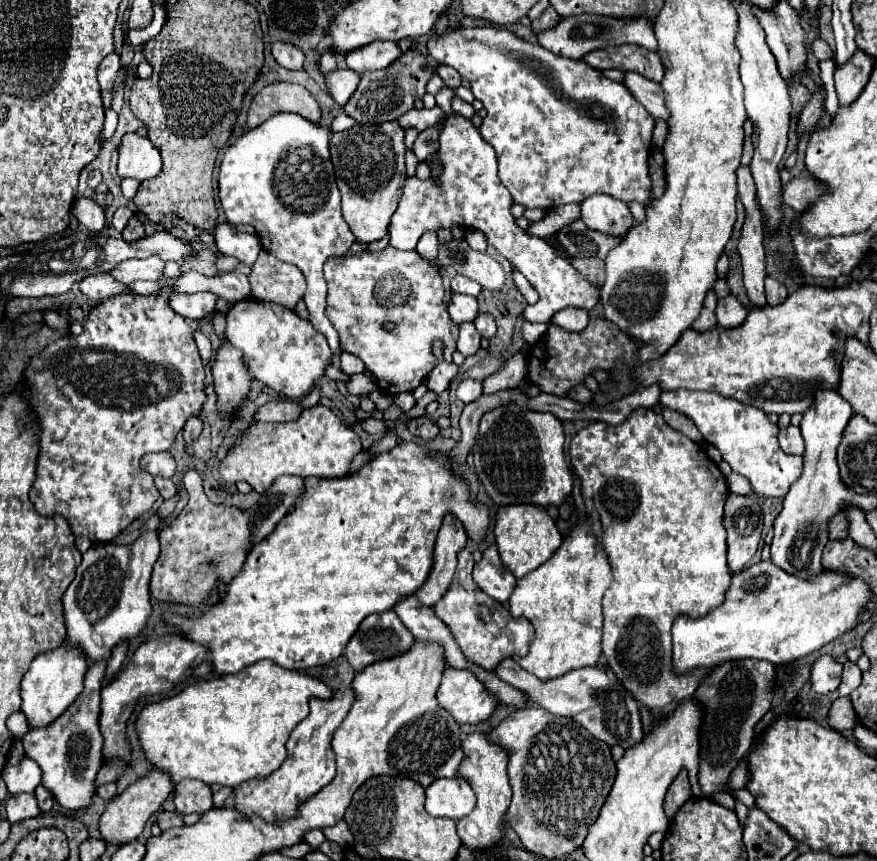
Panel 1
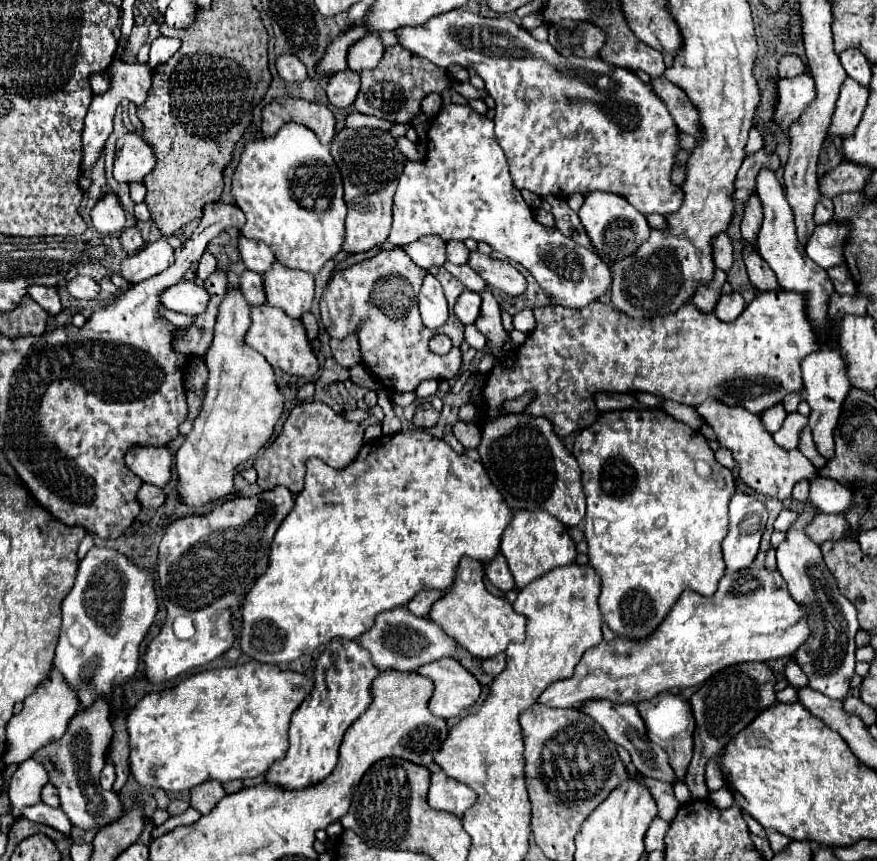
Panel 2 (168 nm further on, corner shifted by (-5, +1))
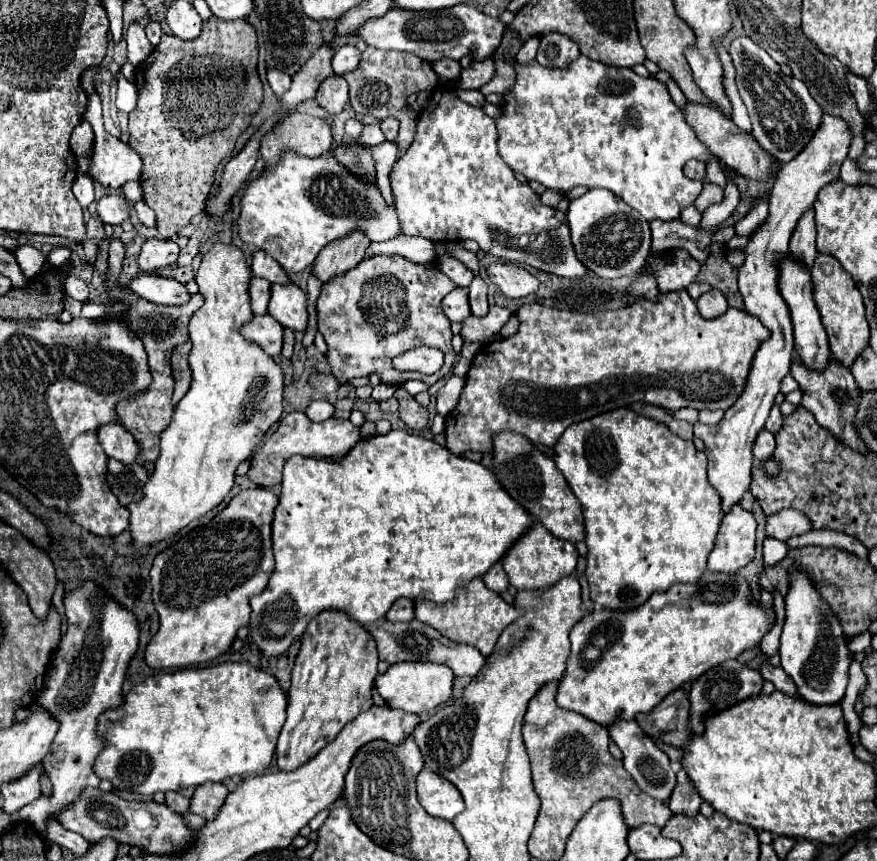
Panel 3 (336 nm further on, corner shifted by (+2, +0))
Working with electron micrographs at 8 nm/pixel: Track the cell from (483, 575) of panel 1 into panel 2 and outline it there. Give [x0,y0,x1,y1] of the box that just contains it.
[486,554,516,592]

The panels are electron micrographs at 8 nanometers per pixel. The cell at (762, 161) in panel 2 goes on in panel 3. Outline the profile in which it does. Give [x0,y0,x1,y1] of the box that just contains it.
[693,181,723,213]

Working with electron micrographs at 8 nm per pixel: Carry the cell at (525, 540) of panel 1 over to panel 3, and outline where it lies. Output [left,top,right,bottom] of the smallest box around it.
[503,523,577,589]

